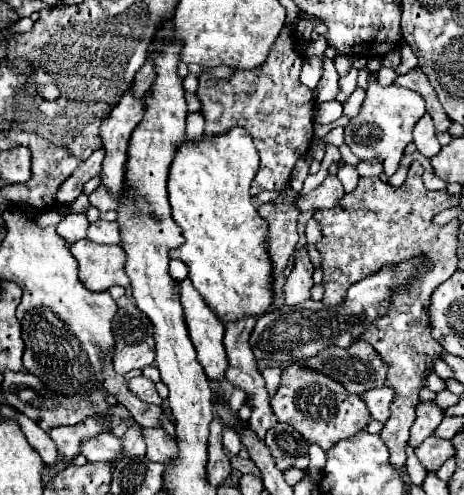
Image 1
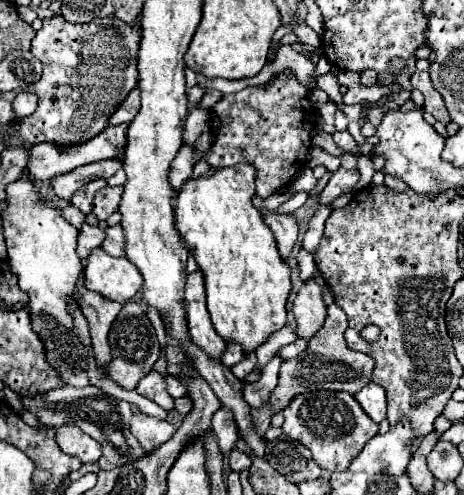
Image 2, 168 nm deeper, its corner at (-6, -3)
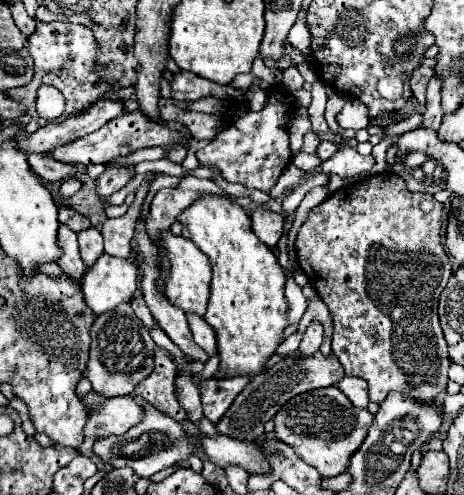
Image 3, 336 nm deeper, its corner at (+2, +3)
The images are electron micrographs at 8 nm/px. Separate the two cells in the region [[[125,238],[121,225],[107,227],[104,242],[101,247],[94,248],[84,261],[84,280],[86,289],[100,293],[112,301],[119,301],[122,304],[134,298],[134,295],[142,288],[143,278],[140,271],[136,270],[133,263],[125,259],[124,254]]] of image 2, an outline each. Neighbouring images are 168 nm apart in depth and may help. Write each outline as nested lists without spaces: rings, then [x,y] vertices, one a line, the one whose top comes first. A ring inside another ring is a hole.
[[[121,225],[107,227],[105,231],[104,242],[101,248],[113,257],[125,257],[124,254],[125,238]]]
[[[101,247],[94,248],[84,261],[86,289],[122,304],[134,298],[142,288],[143,278],[125,257],[113,257]]]

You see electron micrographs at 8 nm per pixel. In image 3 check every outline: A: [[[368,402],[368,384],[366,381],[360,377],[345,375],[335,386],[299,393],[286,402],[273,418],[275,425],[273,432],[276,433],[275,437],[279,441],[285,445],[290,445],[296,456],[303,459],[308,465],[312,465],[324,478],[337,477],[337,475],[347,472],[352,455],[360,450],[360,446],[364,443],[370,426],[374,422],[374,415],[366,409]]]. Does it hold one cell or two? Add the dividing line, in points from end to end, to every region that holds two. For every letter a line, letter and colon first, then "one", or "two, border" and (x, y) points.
A: two, border (334, 386), (337, 386), (356, 407), (365, 409)

